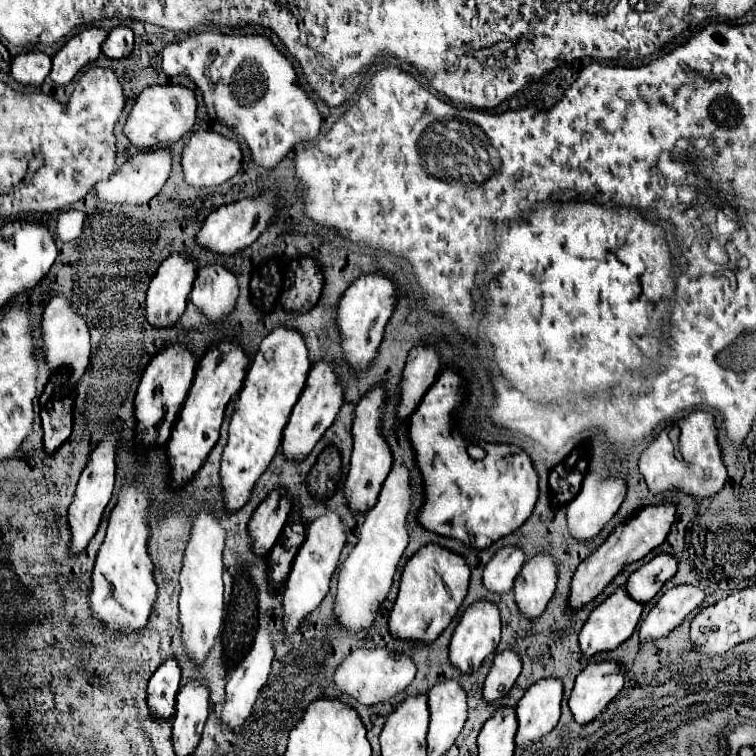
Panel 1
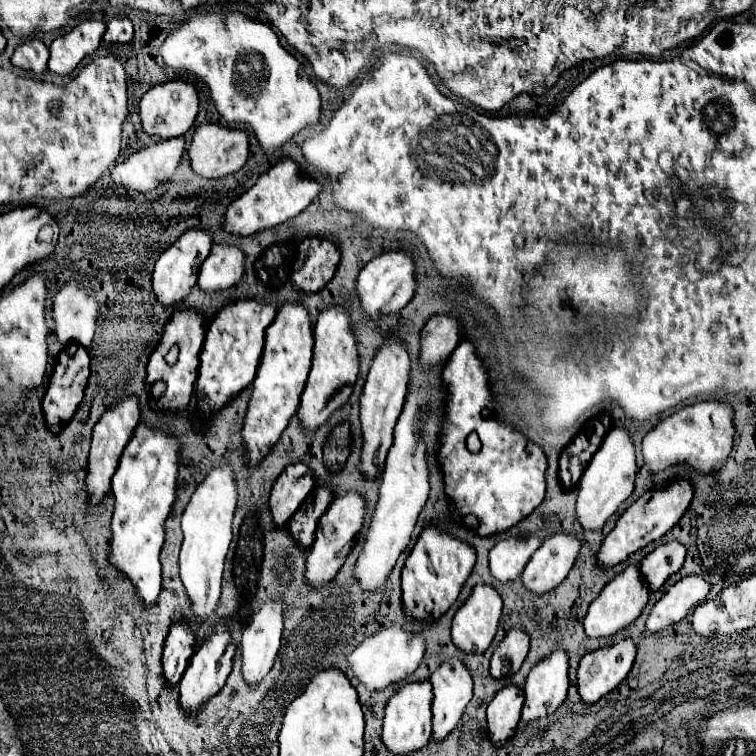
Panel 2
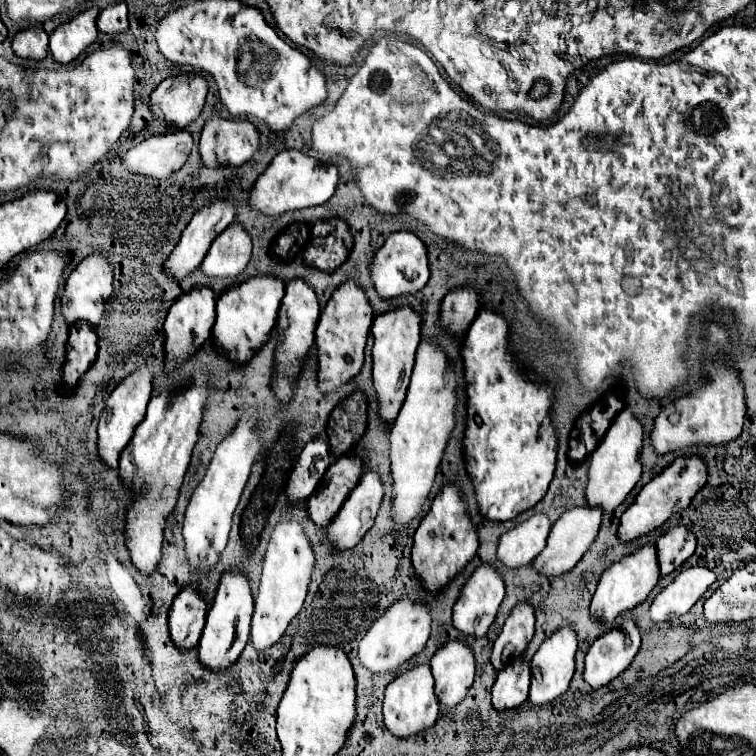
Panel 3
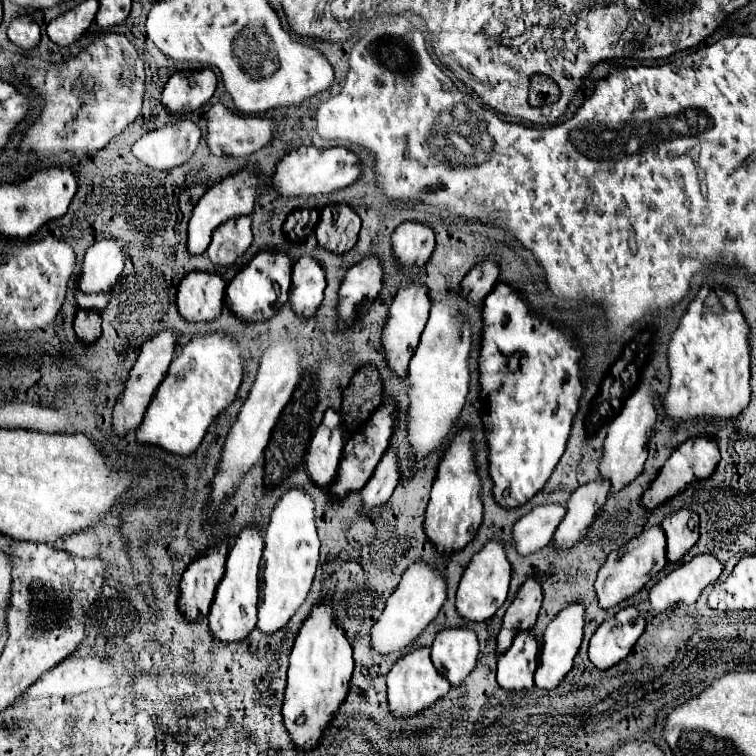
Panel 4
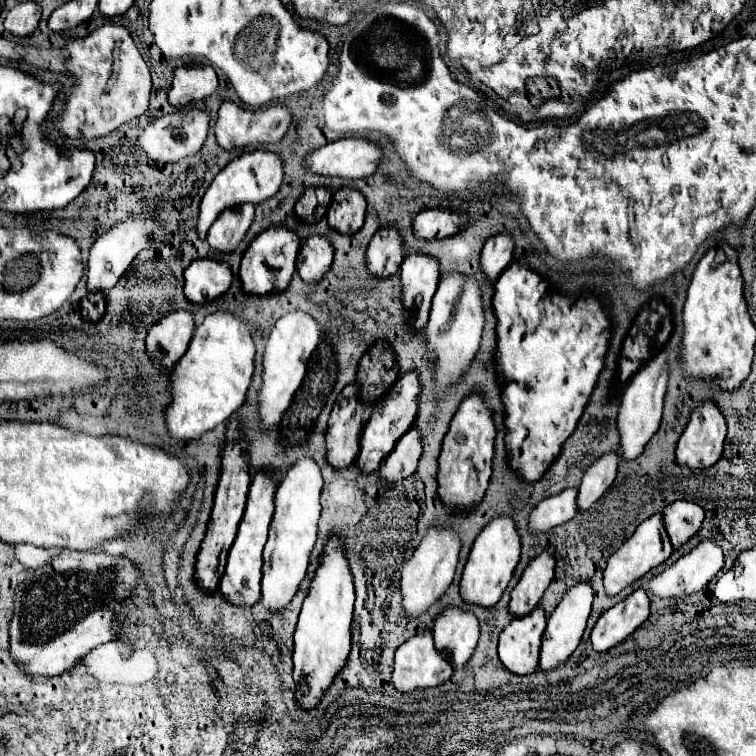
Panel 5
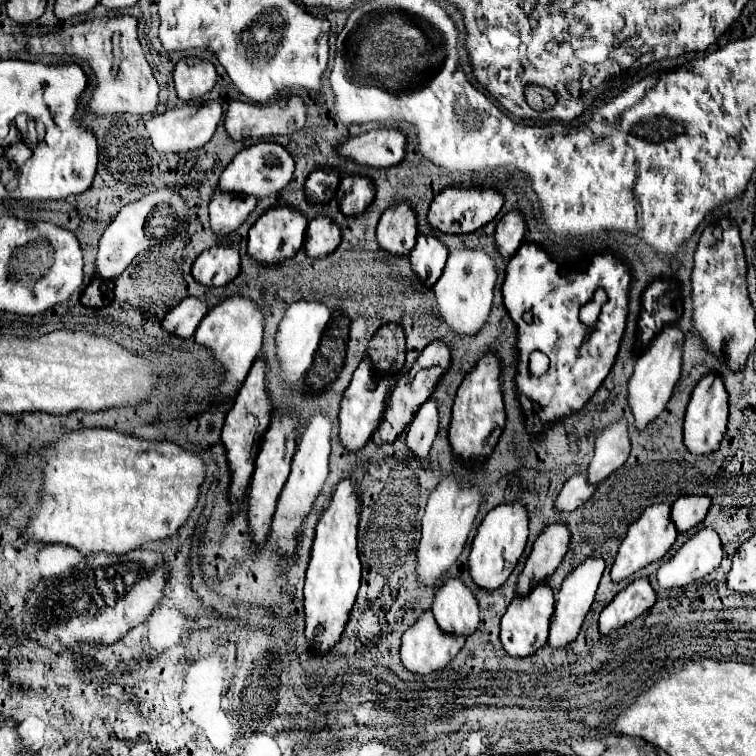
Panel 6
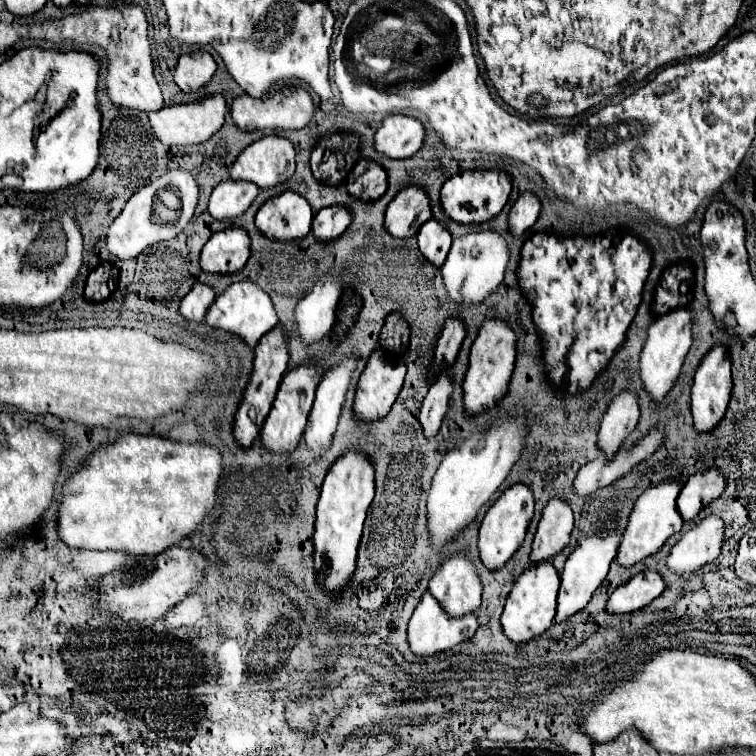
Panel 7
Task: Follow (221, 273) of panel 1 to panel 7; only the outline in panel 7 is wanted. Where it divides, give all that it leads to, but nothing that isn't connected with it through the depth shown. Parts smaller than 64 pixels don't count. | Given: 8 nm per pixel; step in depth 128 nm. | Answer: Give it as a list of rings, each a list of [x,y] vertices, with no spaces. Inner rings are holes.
[[[222,180],[210,196],[212,218],[236,218],[248,210],[252,200],[258,196],[258,186],[246,180]]]

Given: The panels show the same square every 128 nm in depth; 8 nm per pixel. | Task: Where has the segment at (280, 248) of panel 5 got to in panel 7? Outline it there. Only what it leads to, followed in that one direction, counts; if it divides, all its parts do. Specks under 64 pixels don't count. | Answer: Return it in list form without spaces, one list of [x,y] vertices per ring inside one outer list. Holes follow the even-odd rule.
[[[284,192],[268,198],[256,214],[256,226],[264,236],[274,240],[304,238],[310,232],[314,212],[298,192]]]

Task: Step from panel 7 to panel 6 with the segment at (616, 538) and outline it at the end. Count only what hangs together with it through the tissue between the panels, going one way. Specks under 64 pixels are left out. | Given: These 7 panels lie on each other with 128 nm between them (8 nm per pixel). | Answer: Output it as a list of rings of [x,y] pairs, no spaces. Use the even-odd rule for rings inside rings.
[[[594,556],[594,558],[586,558],[580,566],[576,566],[564,578],[560,592],[558,592],[558,604],[554,608],[554,616],[552,616],[552,622],[550,622],[550,638],[548,638],[550,646],[554,646],[554,648],[566,646],[568,642],[572,642],[578,636],[578,630],[580,630],[580,626],[582,626],[590,606],[592,606],[592,600],[594,600],[594,594],[596,594],[596,588],[598,588],[598,582],[602,578],[604,568],[606,568],[604,558],[600,560],[598,556]]]

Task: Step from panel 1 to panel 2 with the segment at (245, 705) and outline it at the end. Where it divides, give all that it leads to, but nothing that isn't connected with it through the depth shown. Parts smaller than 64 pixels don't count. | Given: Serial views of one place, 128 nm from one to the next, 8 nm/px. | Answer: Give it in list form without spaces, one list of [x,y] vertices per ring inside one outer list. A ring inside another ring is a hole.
[[[282,596],[266,600],[242,632],[242,674],[248,684],[264,678],[278,654],[286,604]]]

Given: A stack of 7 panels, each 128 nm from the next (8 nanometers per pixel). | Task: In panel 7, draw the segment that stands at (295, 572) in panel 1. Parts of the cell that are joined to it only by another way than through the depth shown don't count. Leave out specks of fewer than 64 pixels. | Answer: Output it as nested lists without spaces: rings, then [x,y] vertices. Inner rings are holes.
[[[442,372],[436,378],[436,382],[432,384],[432,388],[420,408],[420,424],[422,424],[426,436],[434,436],[438,432],[440,422],[448,410],[448,400],[450,400],[452,392],[454,392],[454,382],[446,372]]]

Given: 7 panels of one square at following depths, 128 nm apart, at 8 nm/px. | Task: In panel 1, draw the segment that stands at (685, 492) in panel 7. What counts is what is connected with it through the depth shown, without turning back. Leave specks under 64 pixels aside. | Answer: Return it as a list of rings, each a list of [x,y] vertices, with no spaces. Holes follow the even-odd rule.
[[[658,554],[648,564],[640,566],[626,582],[628,594],[636,602],[650,602],[660,588],[678,572],[678,560],[672,554]]]

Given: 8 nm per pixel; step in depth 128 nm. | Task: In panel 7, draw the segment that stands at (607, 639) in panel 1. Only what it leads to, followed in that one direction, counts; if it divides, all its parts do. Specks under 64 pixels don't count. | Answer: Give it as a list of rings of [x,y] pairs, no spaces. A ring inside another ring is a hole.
[[[666,480],[660,482],[656,486],[646,488],[644,494],[640,494],[640,498],[634,504],[634,510],[630,514],[630,522],[624,530],[624,538],[618,546],[618,556],[616,560],[622,566],[632,566],[640,560],[644,560],[646,556],[652,556],[658,552],[658,548],[676,532],[680,532],[684,520],[676,508],[676,498],[682,490],[682,482],[680,480]]]

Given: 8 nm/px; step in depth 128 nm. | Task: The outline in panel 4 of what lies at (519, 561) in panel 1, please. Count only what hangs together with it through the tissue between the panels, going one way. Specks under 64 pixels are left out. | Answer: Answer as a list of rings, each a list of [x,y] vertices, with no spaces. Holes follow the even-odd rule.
[[[542,504],[522,516],[520,522],[516,522],[514,526],[514,540],[518,552],[522,556],[528,556],[544,548],[552,540],[558,524],[564,520],[564,514],[566,508],[562,504]]]

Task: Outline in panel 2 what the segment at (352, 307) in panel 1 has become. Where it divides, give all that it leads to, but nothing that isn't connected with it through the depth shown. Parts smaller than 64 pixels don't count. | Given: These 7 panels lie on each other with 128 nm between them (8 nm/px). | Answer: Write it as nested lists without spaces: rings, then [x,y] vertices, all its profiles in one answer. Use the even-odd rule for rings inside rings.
[[[388,250],[376,258],[372,258],[360,272],[356,292],[360,296],[362,308],[370,318],[378,318],[380,314],[400,312],[414,296],[416,290],[416,264],[410,252],[404,250]]]

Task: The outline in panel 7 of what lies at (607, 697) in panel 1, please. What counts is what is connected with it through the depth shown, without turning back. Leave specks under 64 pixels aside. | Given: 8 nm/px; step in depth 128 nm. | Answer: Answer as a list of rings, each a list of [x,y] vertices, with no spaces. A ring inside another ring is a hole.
[[[646,568],[612,592],[612,596],[608,600],[608,612],[626,614],[626,612],[644,608],[654,598],[658,598],[664,592],[664,588],[666,588],[666,584],[664,584],[662,576],[656,570]]]

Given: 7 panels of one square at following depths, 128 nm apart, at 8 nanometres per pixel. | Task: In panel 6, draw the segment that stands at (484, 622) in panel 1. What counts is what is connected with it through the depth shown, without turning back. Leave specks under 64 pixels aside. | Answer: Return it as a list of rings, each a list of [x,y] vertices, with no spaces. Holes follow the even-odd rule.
[[[510,502],[510,504],[500,504],[492,508],[482,520],[478,534],[472,542],[470,574],[474,582],[482,588],[498,588],[500,584],[504,584],[510,572],[516,568],[518,558],[522,556],[526,540],[528,540],[528,512],[524,504]]]

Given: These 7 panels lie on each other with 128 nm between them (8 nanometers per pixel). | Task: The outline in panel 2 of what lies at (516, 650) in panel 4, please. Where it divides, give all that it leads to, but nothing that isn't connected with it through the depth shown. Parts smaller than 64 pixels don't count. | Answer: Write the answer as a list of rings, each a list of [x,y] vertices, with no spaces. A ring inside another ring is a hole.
[[[508,684],[500,688],[488,704],[488,732],[496,746],[502,746],[516,730],[524,706],[524,690]]]

